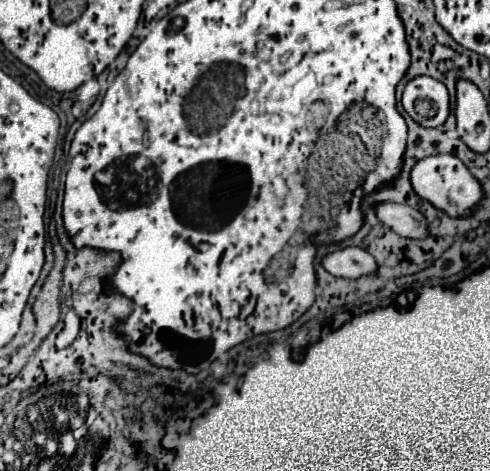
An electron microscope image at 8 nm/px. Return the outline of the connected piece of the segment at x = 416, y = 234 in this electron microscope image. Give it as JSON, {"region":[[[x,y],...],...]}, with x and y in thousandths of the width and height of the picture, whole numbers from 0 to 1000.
{"region":[[[776,433],[767,446],[780,476],[800,484],[812,501],[861,510],[873,501],[873,471],[865,454],[829,433]]]}

